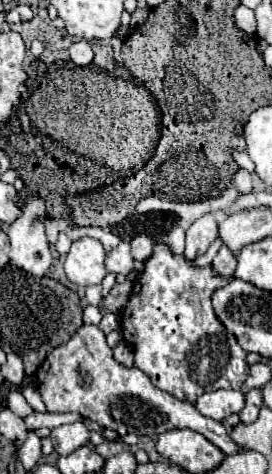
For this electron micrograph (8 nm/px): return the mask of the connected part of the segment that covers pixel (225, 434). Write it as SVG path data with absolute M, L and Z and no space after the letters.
M83 324L67 344L61 344L47 354L43 366L37 370L37 388L49 412L77 412L107 428L113 428L113 420L123 422L127 432L137 436L157 436L167 430L189 428L213 442L223 454L241 450L229 438L229 426L201 416L191 402L183 402L159 390L139 368L119 364L105 342L103 330L93 324Z

